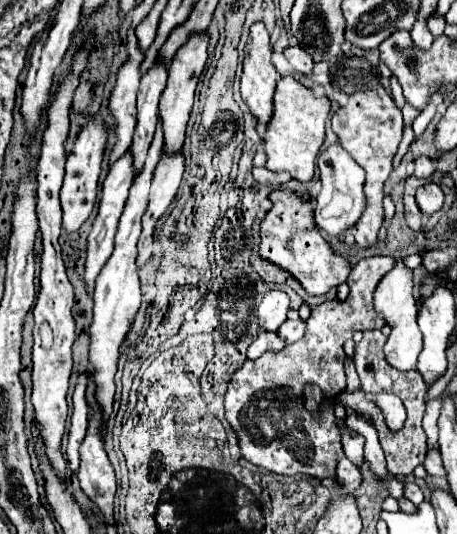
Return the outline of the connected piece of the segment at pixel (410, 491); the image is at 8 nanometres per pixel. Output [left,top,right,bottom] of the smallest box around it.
[404,482,424,506]

